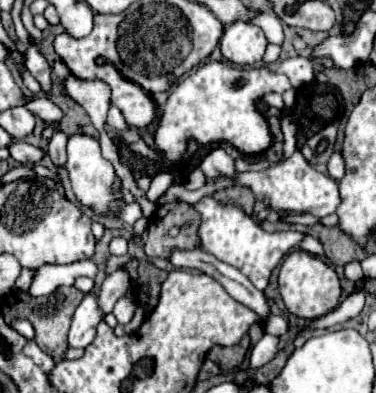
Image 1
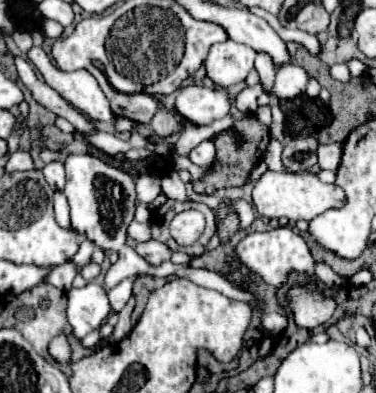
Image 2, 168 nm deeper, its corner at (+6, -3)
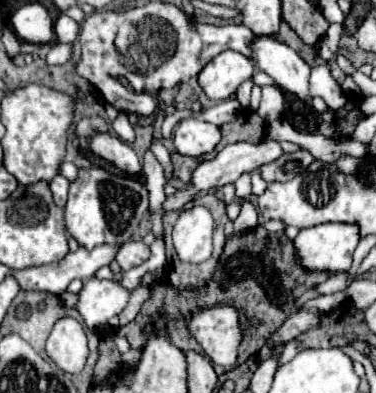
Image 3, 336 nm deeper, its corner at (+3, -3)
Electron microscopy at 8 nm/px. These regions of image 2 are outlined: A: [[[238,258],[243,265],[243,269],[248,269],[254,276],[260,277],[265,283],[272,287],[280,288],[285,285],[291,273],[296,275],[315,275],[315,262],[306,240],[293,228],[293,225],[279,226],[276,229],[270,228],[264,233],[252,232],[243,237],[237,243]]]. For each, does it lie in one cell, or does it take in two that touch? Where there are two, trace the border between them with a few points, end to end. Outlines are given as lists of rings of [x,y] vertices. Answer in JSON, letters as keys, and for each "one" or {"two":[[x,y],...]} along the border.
{"A":"one"}

